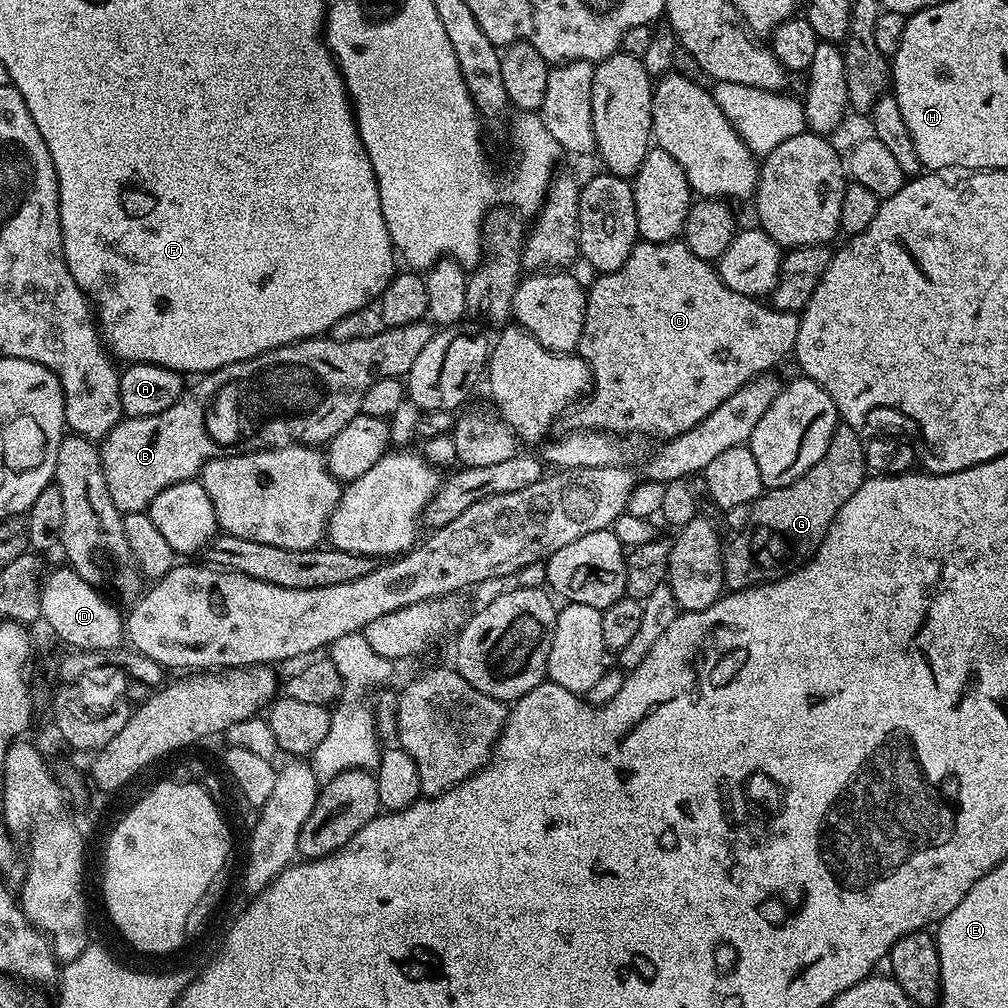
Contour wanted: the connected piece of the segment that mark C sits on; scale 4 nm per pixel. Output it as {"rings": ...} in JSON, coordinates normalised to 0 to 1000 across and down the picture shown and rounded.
{"rings":[[[678,237],[662,238],[656,242],[650,242],[644,238],[632,240],[627,246],[625,256],[613,268],[592,273],[586,286],[582,287],[583,303],[581,304],[581,315],[577,323],[577,335],[573,351],[583,360],[583,366],[587,368],[587,380],[585,382],[585,394],[587,398],[579,405],[575,417],[580,426],[594,427],[601,430],[620,431],[619,429],[644,429],[654,435],[666,435],[676,433],[681,427],[690,424],[706,410],[716,398],[724,395],[736,382],[744,377],[749,377],[755,371],[767,368],[773,357],[778,357],[787,352],[790,336],[792,335],[793,313],[789,310],[777,310],[771,306],[755,300],[749,294],[732,292],[724,288],[716,280],[713,269],[703,259],[692,256],[683,247]]]}

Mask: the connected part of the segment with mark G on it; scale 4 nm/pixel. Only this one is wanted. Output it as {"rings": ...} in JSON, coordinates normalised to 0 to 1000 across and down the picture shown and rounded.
{"rings":[[[830,420],[823,435],[823,442],[819,442],[819,450],[815,450],[815,454],[812,454],[812,458],[808,458],[808,462],[804,462],[800,470],[796,470],[787,480],[761,485],[746,501],[742,522],[725,533],[726,544],[724,542],[718,544],[719,584],[734,587],[737,583],[748,582],[749,579],[761,579],[773,575],[775,571],[790,566],[795,560],[801,560],[810,551],[810,547],[825,523],[827,514],[841,503],[841,499],[859,479],[861,463],[857,457],[857,437],[849,429],[852,428],[844,421]]]}

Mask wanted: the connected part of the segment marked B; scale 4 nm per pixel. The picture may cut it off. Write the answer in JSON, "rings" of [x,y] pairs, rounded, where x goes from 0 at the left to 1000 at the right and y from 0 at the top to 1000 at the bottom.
{"rings":[[[420,316],[415,319],[407,319],[407,323],[382,324],[381,328],[371,331],[371,335],[351,335],[351,339],[335,339],[328,335],[298,337],[294,341],[285,341],[279,345],[261,349],[260,352],[247,357],[225,361],[223,365],[218,365],[214,369],[199,372],[195,376],[198,378],[195,381],[188,380],[177,395],[177,399],[173,399],[173,403],[169,403],[169,407],[161,407],[161,411],[153,411],[149,415],[133,415],[132,413],[120,415],[97,440],[101,466],[105,474],[105,486],[109,488],[109,494],[113,494],[113,502],[117,502],[120,510],[142,508],[147,505],[149,498],[153,498],[153,494],[157,494],[157,490],[161,490],[161,486],[165,486],[165,482],[173,482],[182,476],[197,473],[203,458],[217,452],[233,452],[239,448],[256,448],[260,444],[279,444],[285,440],[324,441],[325,438],[335,431],[335,427],[339,427],[339,423],[343,423],[347,419],[347,415],[358,412],[359,395],[371,379],[375,379],[379,375],[404,374],[407,363],[411,363],[415,351],[423,343],[423,339],[427,339],[430,328],[430,322],[424,316]]]}

